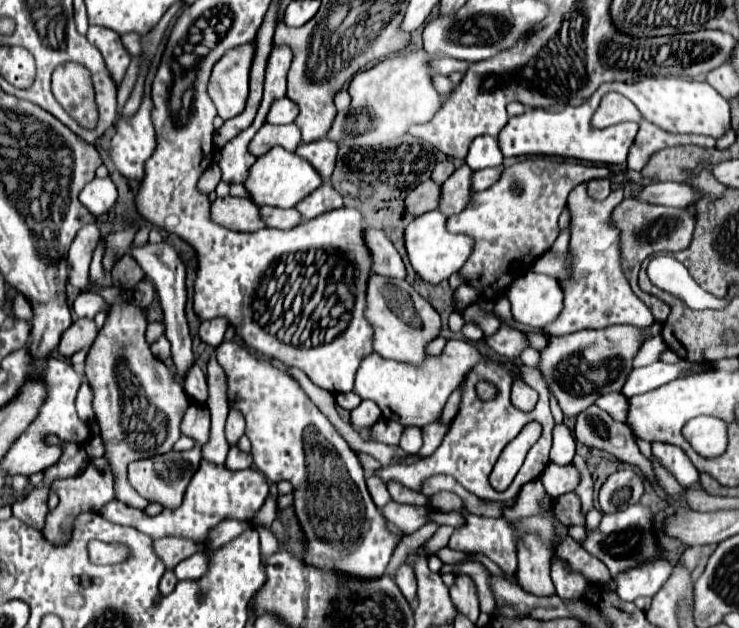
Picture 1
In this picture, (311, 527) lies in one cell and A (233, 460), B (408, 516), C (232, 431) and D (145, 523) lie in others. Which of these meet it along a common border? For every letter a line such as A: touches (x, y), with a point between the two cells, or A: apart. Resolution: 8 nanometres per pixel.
A: touches (252, 460)
B: touches (384, 515)
C: touches (244, 423)
D: touches (261, 472)

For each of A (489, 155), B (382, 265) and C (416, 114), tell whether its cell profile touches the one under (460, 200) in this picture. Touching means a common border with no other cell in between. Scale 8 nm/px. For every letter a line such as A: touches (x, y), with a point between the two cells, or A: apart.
A: touches (469, 166)
B: apart
C: apart

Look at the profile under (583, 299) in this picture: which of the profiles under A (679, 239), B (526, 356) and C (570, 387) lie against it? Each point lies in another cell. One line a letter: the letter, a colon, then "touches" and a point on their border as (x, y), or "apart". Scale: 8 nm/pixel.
A: touches (621, 266)
B: apart
C: touches (600, 328)

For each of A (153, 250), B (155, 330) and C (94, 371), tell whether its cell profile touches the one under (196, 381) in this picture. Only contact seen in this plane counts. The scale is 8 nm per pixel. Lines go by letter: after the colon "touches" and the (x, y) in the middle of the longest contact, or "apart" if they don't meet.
A: touches (188, 371)
B: apart
C: touches (185, 392)

